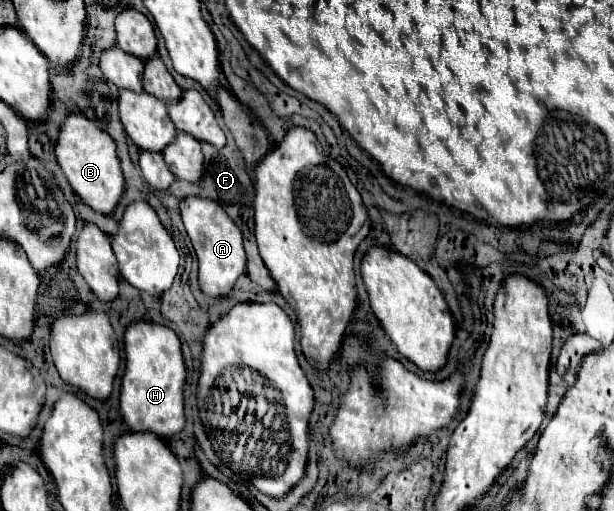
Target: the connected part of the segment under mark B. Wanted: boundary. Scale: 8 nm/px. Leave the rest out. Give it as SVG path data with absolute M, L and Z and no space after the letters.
M69 114L59 132L59 140L55 144L55 156L71 188L87 206L105 216L115 210L115 206L121 200L125 180L115 154L113 138L105 136L105 132L93 126L91 120L85 118L83 114Z

